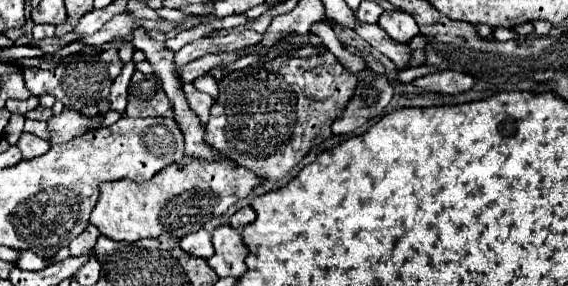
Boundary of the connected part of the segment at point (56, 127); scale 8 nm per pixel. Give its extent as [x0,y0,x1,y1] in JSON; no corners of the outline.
[48,109,100,143]

